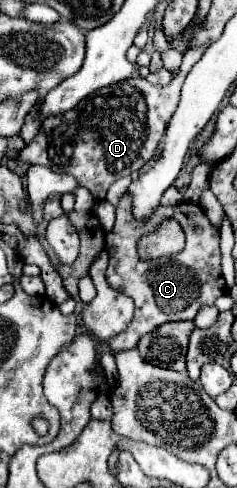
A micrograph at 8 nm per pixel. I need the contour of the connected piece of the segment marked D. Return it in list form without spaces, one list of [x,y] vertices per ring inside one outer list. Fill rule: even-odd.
[[[207,46],[189,48],[183,54],[181,70],[169,86],[151,86],[141,76],[129,78],[89,94],[73,110],[49,116],[33,142],[29,142],[17,158],[25,164],[49,166],[51,170],[71,174],[95,196],[95,200],[105,200],[105,194],[115,180],[141,170],[155,156],[159,138],[179,104],[183,80],[203,56],[205,48]]]

